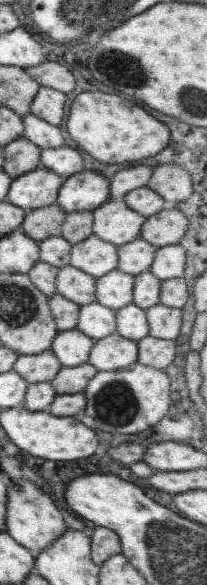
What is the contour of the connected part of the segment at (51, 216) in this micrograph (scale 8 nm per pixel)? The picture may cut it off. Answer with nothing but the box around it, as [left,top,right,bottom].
[19,203,66,243]

